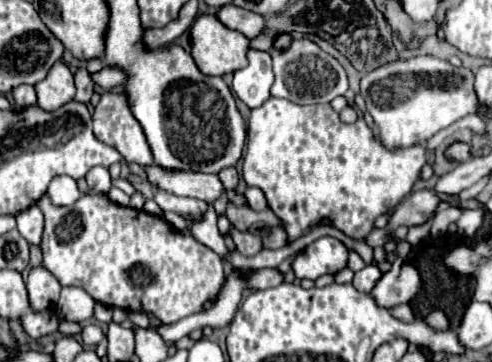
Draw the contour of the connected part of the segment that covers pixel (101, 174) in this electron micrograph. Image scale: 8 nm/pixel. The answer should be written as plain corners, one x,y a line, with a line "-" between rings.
95,166
87,172
85,176
89,188
95,192
95,194
107,194
109,188
111,188
111,176
109,176
109,170
103,168
103,166

